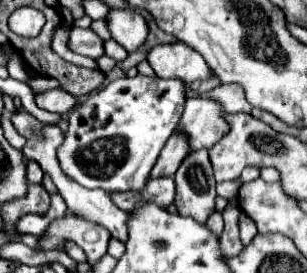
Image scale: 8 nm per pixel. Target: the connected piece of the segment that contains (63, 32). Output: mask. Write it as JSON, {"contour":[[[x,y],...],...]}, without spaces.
{"contour":[[[61,25],[61,27],[57,29],[57,33],[53,35],[53,51],[55,51],[59,57],[63,57],[65,61],[73,63],[73,65],[91,67],[91,69],[97,67],[93,59],[89,59],[89,57],[85,57],[85,55],[79,55],[79,53],[75,53],[75,51],[69,49],[69,27],[65,27],[65,25]]]}

